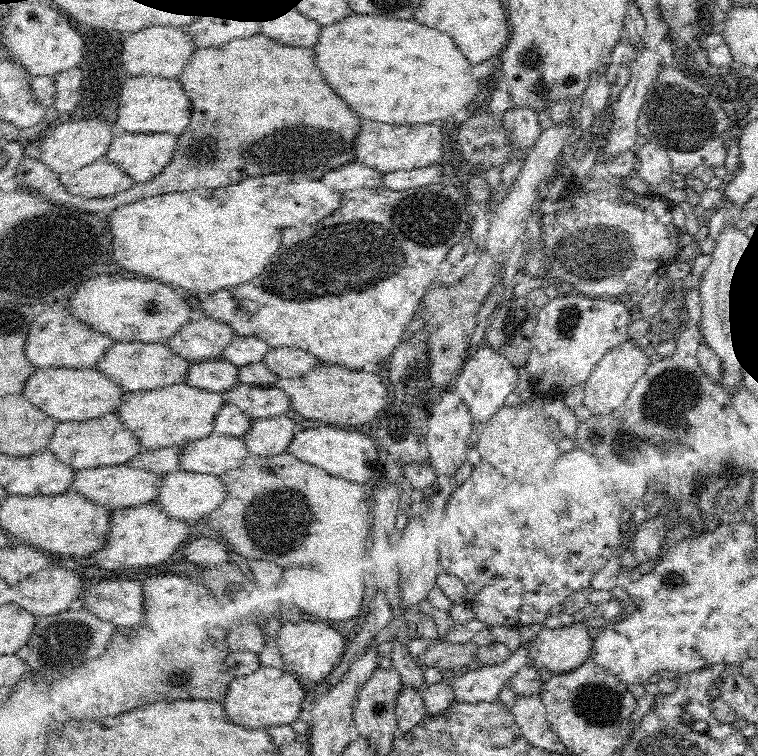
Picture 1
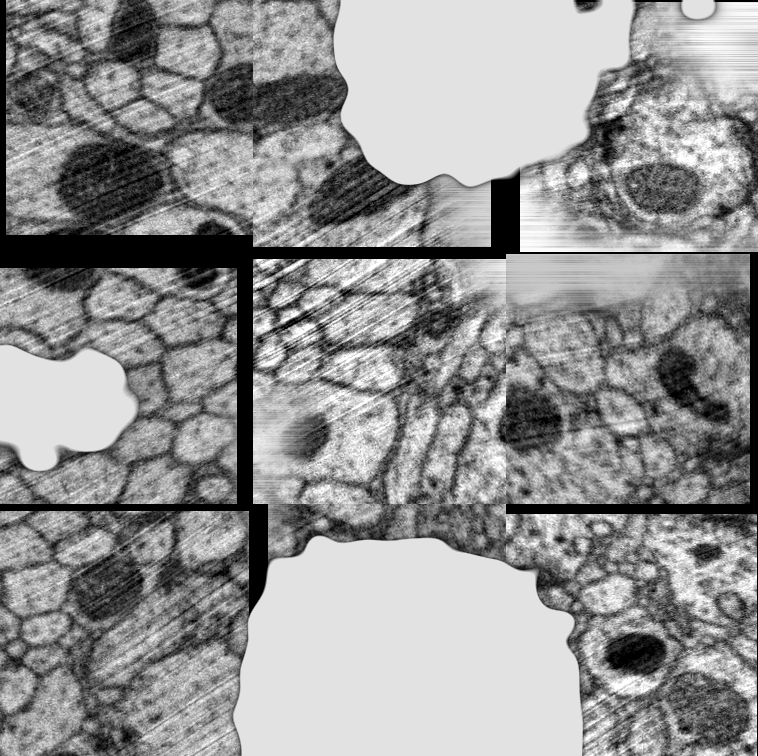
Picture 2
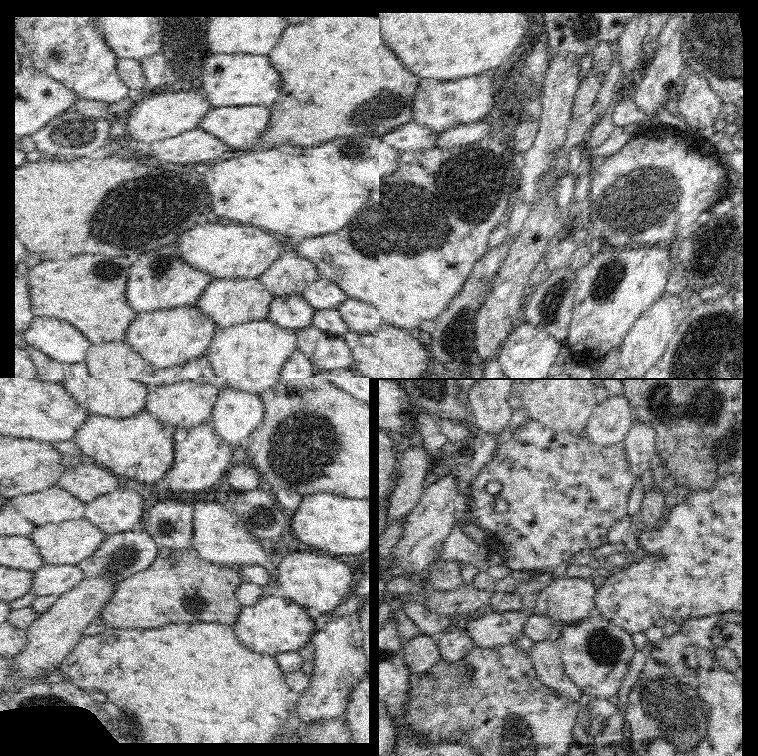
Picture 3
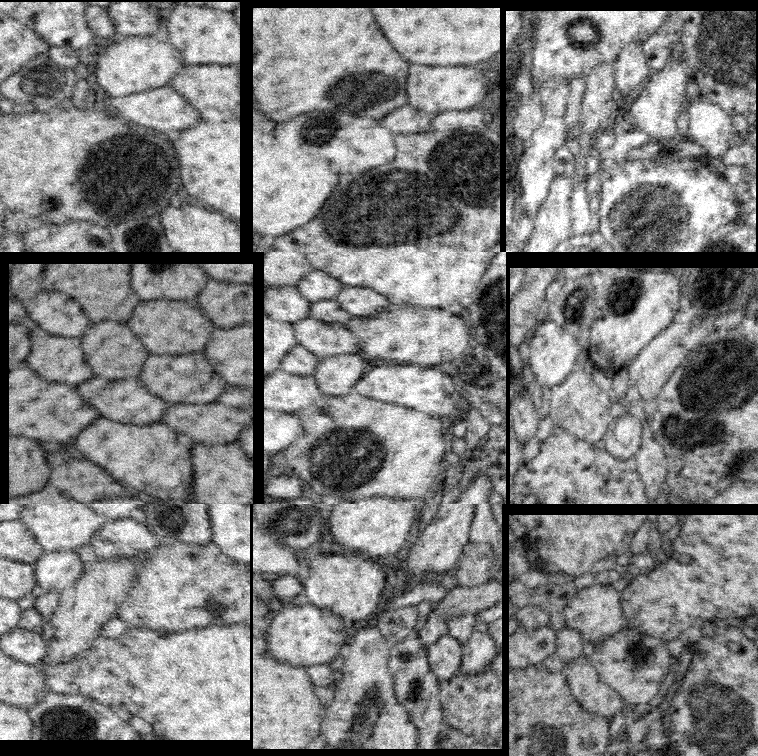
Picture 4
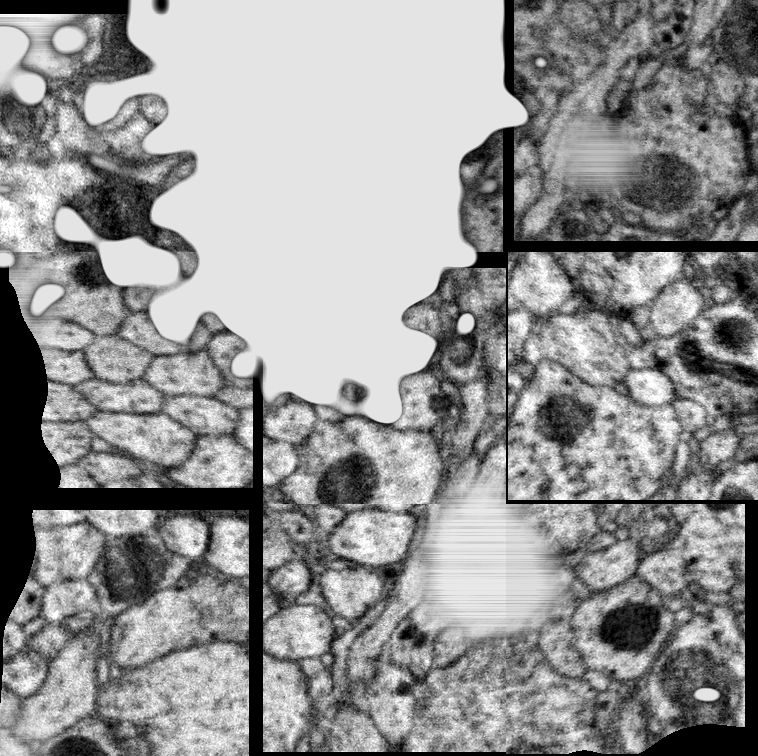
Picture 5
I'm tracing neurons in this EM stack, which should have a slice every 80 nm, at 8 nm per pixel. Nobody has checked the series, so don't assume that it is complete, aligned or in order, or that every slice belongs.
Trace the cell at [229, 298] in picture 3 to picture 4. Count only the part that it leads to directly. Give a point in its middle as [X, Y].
[227, 305]

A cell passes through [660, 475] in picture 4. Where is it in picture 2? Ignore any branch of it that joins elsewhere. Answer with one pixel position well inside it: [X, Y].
[659, 457]

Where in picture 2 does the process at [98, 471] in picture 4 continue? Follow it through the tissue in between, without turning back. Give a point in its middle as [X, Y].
[54, 522]

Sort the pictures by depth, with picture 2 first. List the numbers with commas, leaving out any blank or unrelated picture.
2, 5, 1, 3, 4

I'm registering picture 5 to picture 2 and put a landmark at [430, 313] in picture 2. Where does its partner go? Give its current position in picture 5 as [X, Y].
[448, 332]

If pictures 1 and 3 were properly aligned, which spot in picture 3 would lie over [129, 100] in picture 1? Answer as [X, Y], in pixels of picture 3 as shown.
[210, 78]

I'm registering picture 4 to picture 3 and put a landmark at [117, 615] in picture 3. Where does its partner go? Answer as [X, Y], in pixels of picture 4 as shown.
[129, 617]

